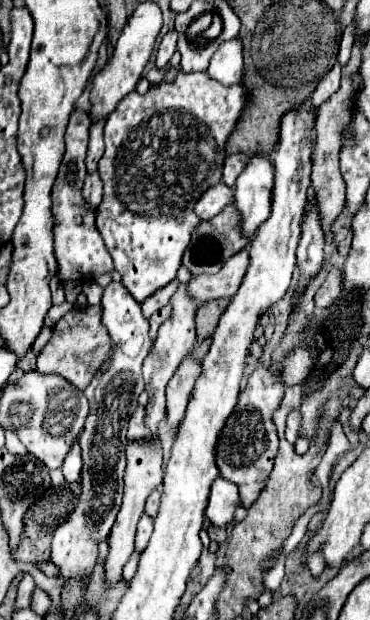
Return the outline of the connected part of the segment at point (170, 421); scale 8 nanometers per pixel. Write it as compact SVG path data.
M190 356L184 358L172 380L166 388L166 424L174 430L180 428L180 422L184 418L186 404L190 400L192 388L196 378L200 376L200 362L192 360Z

